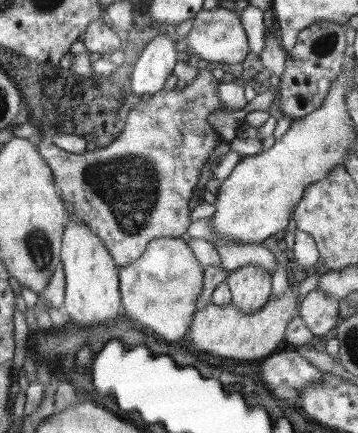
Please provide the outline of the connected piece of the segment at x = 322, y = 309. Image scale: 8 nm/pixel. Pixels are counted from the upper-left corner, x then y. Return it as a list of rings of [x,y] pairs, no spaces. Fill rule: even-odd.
[[[313,289],[300,303],[298,316],[314,337],[322,338],[336,327],[338,314],[338,300],[329,299],[320,289]]]

